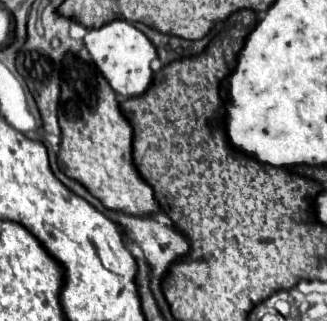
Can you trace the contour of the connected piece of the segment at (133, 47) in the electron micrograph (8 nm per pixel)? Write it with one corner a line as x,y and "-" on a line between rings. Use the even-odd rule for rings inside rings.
112,20
100,28
90,28
84,36
84,46
114,92
122,94
124,98
146,92
146,86
152,82
150,62
156,58
156,48
136,26
126,20

